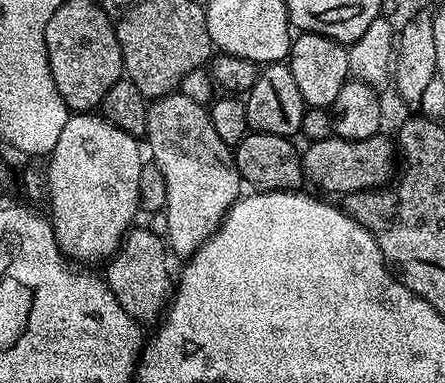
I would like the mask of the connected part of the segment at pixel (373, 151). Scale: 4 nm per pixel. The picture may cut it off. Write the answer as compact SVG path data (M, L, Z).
M377 134L370 138L361 140L344 140L341 136L331 135L321 140L313 140L307 145L308 149L303 149L302 163L307 183L317 184L321 188L319 191L337 192L364 192L367 188L379 188L385 183L384 180L392 172L392 152L394 156L394 144L384 137L384 134Z

